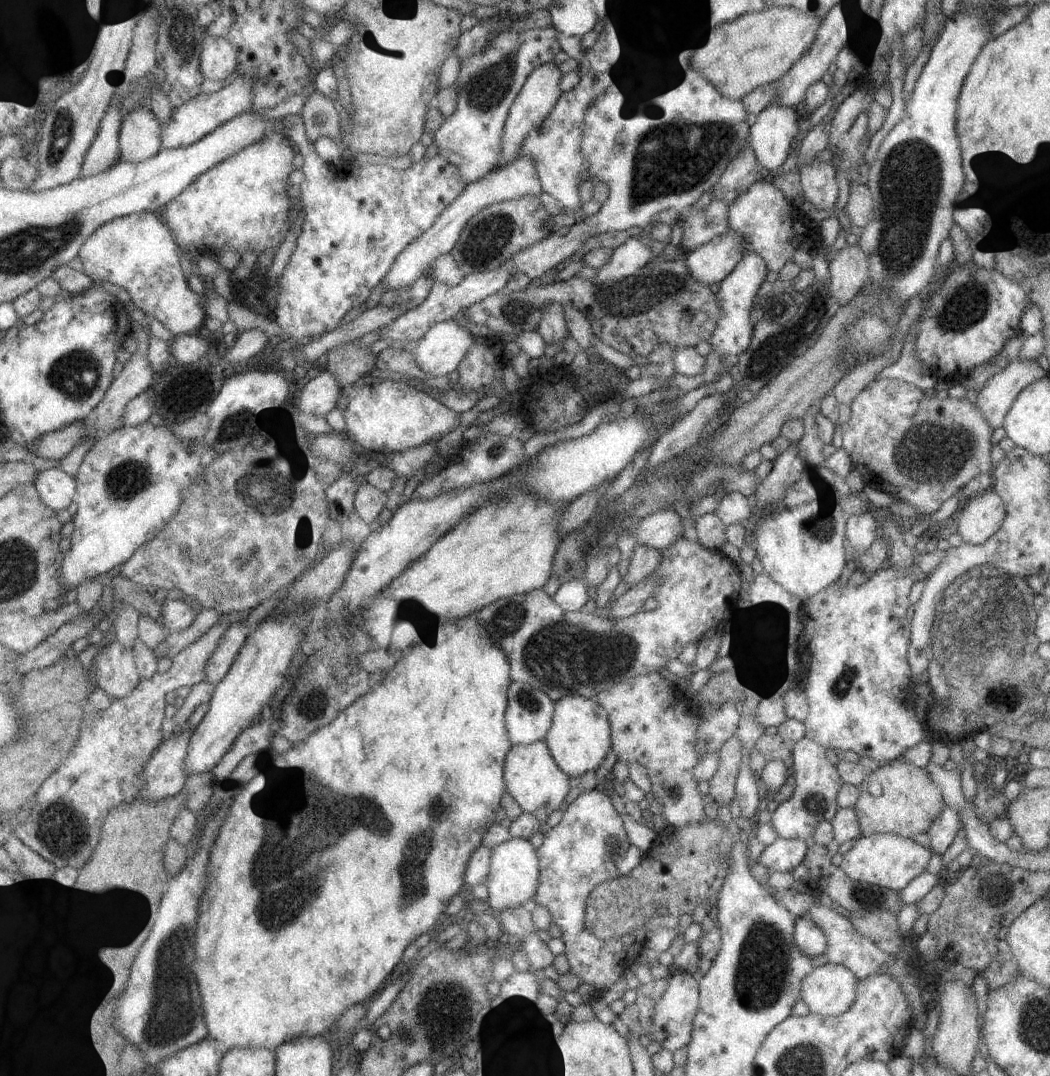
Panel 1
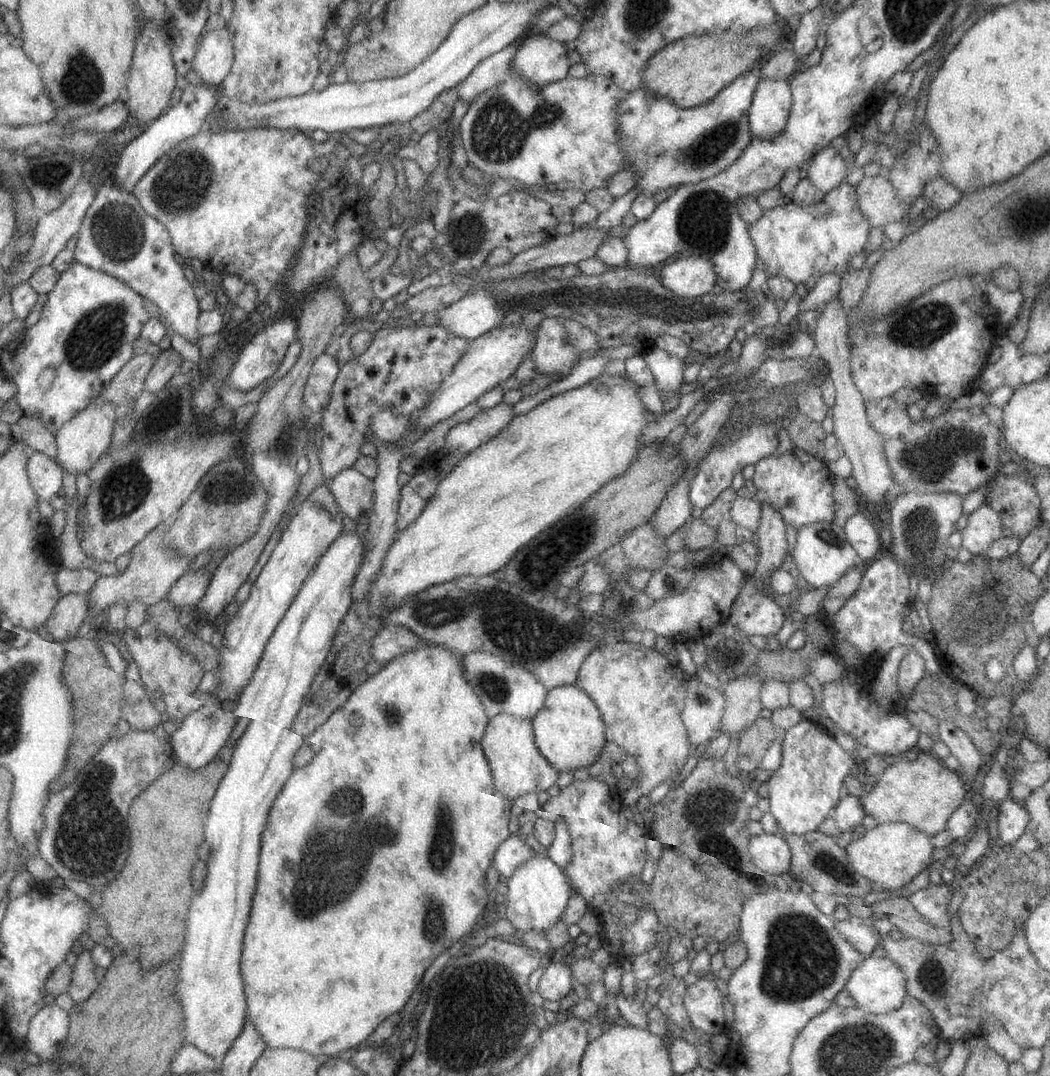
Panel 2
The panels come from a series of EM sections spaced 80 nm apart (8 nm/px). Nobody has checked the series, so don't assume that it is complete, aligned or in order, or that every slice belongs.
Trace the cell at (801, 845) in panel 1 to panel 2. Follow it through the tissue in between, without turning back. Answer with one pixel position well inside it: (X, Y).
(770, 854)

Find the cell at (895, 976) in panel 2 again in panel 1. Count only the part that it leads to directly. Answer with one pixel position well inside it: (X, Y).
(827, 991)

